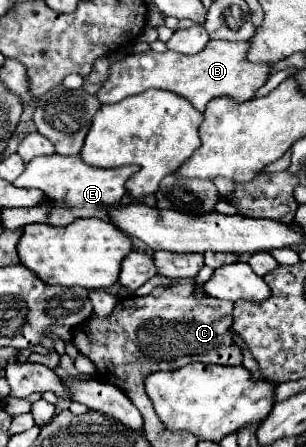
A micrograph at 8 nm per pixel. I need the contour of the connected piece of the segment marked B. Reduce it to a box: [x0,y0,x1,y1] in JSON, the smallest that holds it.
[97,41,267,111]

